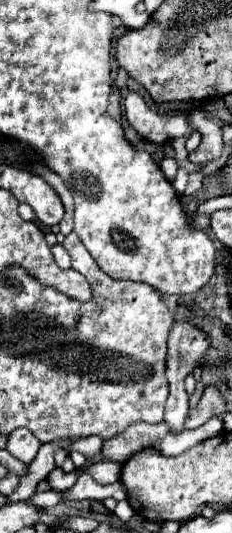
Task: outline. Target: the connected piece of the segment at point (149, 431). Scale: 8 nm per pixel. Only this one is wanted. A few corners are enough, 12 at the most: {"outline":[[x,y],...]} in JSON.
{"outline":[[132,424],[106,440],[102,454],[122,464],[170,430]]}

